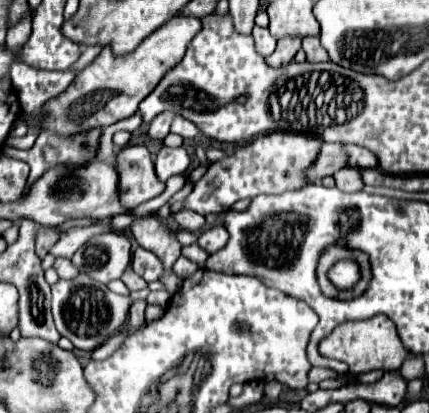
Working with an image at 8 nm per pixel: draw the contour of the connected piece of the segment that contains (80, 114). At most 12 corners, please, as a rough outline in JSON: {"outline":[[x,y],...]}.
{"outline":[[175,16],[133,52],[111,48],[45,110],[77,134],[135,114],[201,30]]}

